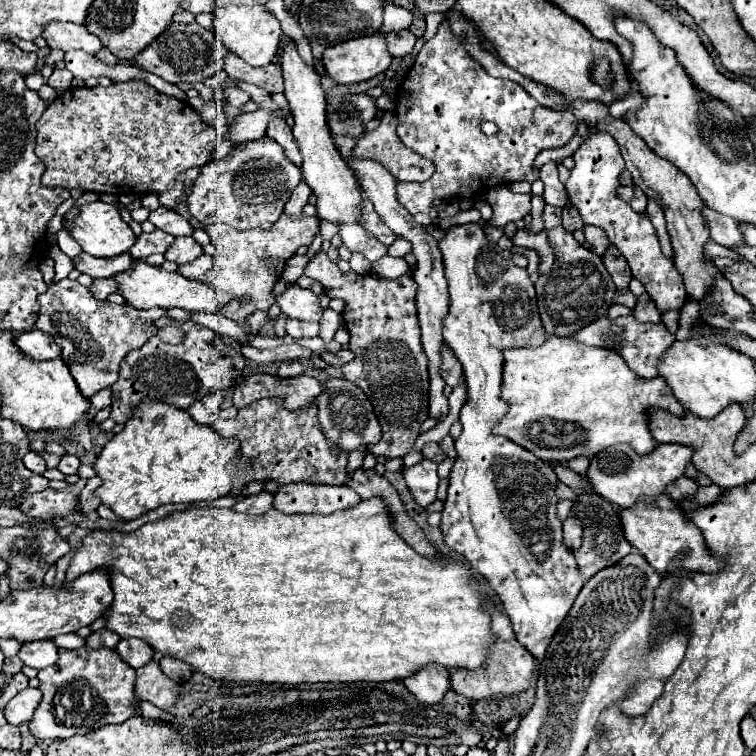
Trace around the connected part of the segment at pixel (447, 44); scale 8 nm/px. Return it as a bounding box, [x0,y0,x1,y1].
[397,22,579,226]

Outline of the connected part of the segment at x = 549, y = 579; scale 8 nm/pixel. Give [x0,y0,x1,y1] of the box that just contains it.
[439,224,585,658]

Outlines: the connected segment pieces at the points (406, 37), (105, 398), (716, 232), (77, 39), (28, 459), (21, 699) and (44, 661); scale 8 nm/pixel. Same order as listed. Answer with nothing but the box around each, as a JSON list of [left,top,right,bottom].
[[385,30,417,58],[85,387,111,424],[703,208,745,246],[41,24,103,54],[23,452,45,474],[5,688,41,726],[19,640,57,670]]

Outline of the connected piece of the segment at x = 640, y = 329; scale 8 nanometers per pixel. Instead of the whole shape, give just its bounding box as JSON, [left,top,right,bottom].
[571,316,675,378]

